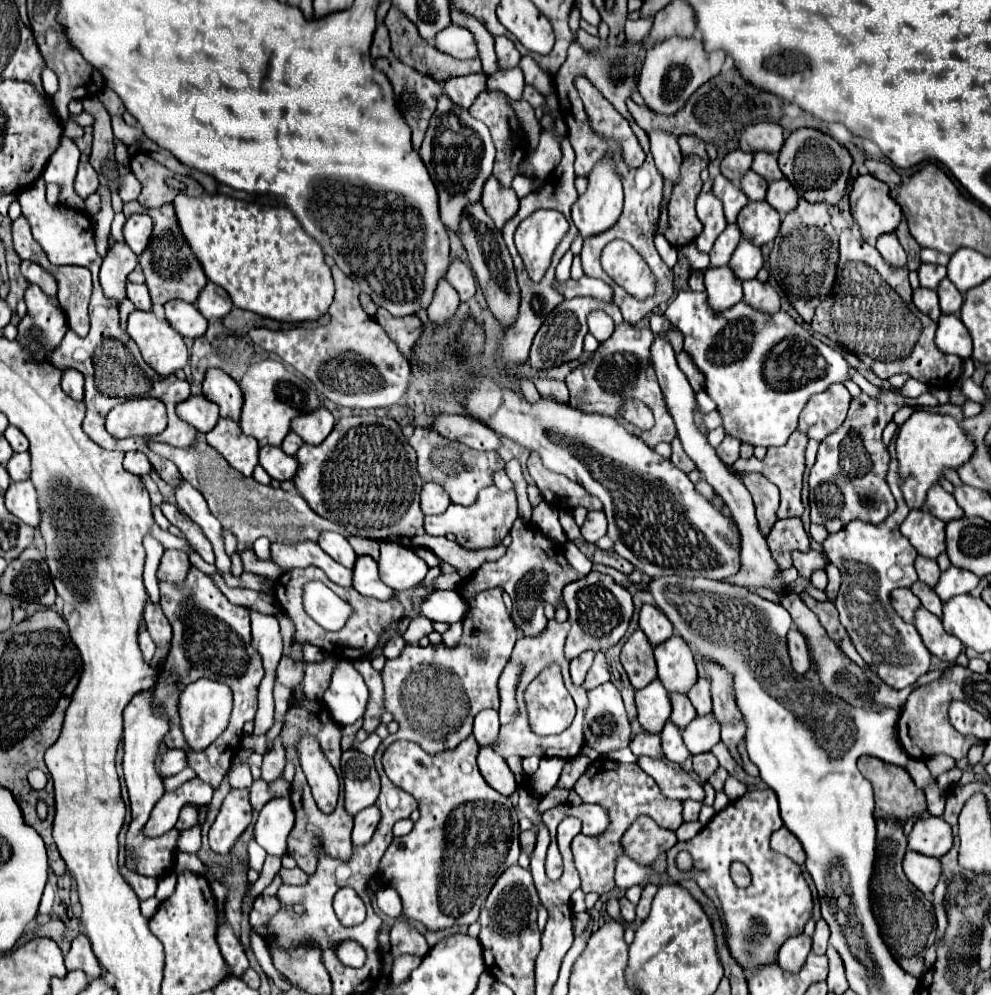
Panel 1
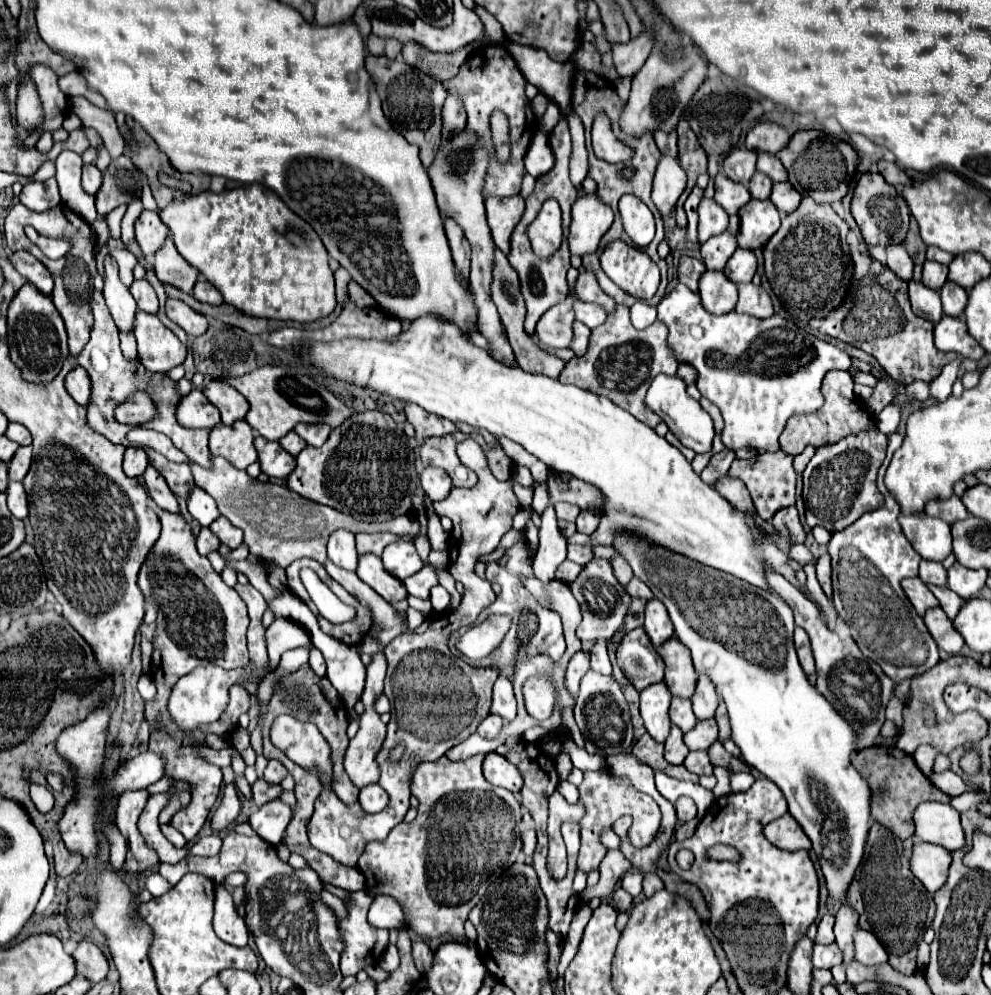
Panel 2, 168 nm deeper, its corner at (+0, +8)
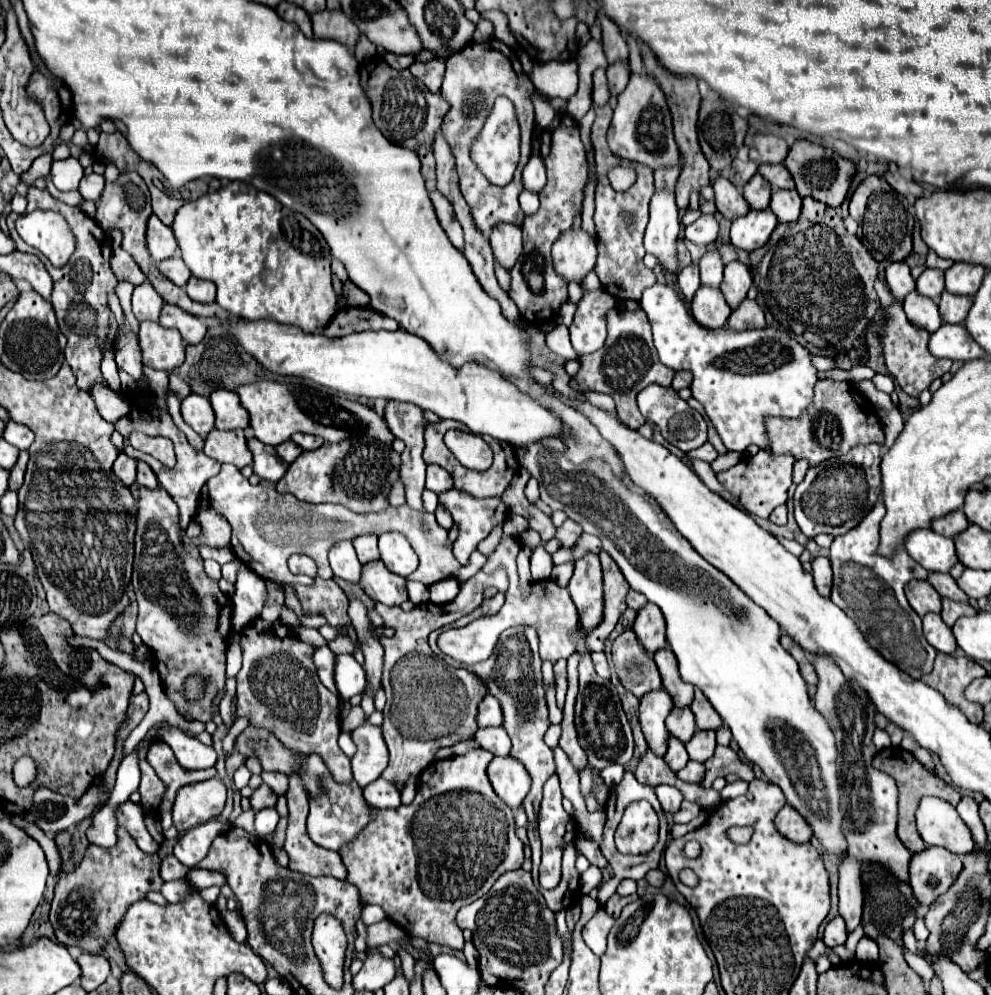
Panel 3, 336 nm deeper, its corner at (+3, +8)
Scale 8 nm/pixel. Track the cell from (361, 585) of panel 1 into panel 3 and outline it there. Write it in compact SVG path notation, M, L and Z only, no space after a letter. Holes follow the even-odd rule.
M382 561L364 565L362 577L360 577L360 583L358 585L376 603L400 605L402 601L408 599L406 579L394 575L392 571L388 571Z

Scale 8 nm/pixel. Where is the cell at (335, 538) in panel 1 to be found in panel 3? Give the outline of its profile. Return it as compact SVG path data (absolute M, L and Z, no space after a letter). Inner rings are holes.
M352 541L336 543L330 549L330 567L334 571L334 577L344 579L346 583L358 583L360 581L362 565L360 565L360 561L356 557Z

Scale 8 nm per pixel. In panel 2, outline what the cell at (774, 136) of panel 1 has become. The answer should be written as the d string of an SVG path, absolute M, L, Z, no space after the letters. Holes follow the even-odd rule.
M757 123L749 133L747 133L747 149L753 151L769 151L769 153L779 153L781 147L789 143L789 133L779 127L777 123Z

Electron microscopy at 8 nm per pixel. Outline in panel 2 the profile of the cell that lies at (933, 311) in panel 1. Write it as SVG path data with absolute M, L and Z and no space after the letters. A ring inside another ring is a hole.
M909 281L909 299L915 315L921 315L933 323L943 317L939 293L931 287L925 287L921 281Z

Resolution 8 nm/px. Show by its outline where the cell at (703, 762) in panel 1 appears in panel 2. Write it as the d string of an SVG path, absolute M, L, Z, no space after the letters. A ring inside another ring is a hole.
M691 751L687 755L687 759L683 761L683 765L691 771L691 773L697 773L697 775L711 775L713 773L713 765L709 761L709 755L707 751Z

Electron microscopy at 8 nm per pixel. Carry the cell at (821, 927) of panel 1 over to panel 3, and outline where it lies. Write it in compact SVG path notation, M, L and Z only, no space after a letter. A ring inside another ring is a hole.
M836 917L836 919L832 919L832 921L826 925L824 943L826 943L828 947L844 945L844 943L846 943L846 937L848 937L848 931L846 931L846 923L844 923L842 917Z

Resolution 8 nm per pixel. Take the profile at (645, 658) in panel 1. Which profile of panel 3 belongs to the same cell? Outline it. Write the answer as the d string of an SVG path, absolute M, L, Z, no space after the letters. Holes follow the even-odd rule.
M626 629L616 637L612 645L612 661L624 689L638 699L662 687L656 663L648 657L632 629Z

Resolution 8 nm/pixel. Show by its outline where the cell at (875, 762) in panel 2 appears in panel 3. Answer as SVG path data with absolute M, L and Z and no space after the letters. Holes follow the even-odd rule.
M888 747L888 749L880 751L880 753L874 757L874 767L876 767L878 771L888 773L888 775L894 777L896 783L898 783L898 789L900 789L900 803L898 803L898 837L900 837L900 841L904 843L904 847L906 847L910 853L924 851L926 845L924 845L922 837L918 835L916 817L914 817L920 799L922 799L924 795L934 795L934 797L940 797L940 799L944 799L944 801L948 801L948 803L952 803L952 805L958 805L960 799L962 799L962 795L960 795L956 789L952 789L950 785L946 785L934 771L926 769L918 759L914 759L912 753L904 751L902 747Z

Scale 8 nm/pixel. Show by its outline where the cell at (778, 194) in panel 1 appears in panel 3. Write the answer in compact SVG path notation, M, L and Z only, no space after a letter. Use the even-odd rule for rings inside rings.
M776 189L772 193L770 209L774 211L778 223L792 223L792 221L796 221L800 217L802 199L800 199L798 191L782 191L782 189Z

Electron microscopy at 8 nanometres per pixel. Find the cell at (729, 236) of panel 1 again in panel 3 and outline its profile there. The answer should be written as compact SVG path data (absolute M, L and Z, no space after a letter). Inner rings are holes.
M716 251L704 255L704 259L700 261L700 281L702 285L708 285L708 287L720 287L722 283L722 259Z

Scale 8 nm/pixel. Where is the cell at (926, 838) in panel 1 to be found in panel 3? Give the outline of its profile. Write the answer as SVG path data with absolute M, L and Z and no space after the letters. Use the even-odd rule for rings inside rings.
M924 797L916 811L918 833L928 845L944 847L956 855L974 851L974 839L958 811L938 797Z

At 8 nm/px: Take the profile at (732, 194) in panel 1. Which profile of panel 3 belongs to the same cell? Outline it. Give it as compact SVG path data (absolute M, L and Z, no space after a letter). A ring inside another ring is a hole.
M718 177L712 187L716 193L716 207L724 219L732 221L732 219L744 217L750 211L750 205L746 203L742 191L738 187L734 187L728 179Z

